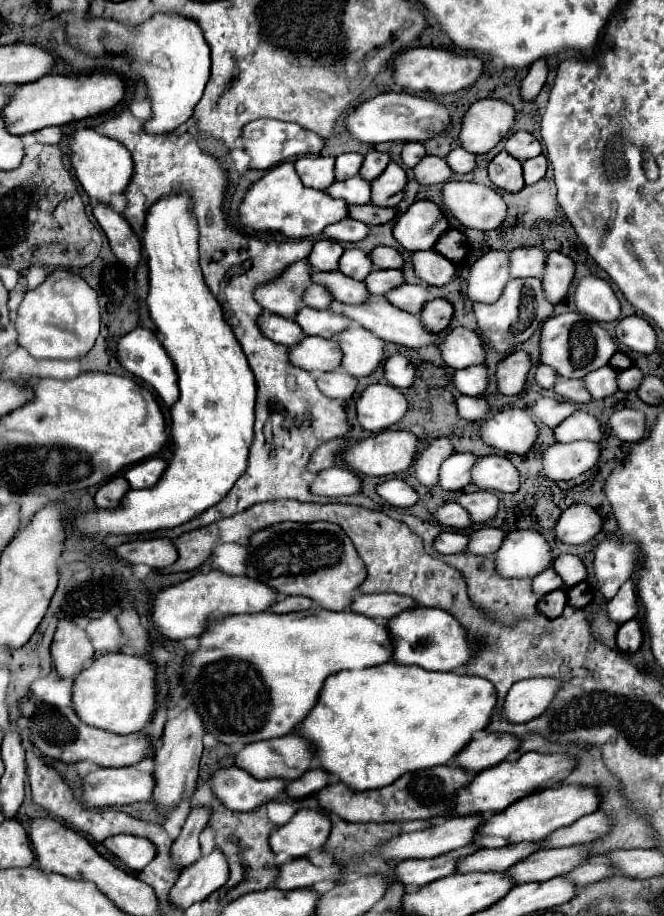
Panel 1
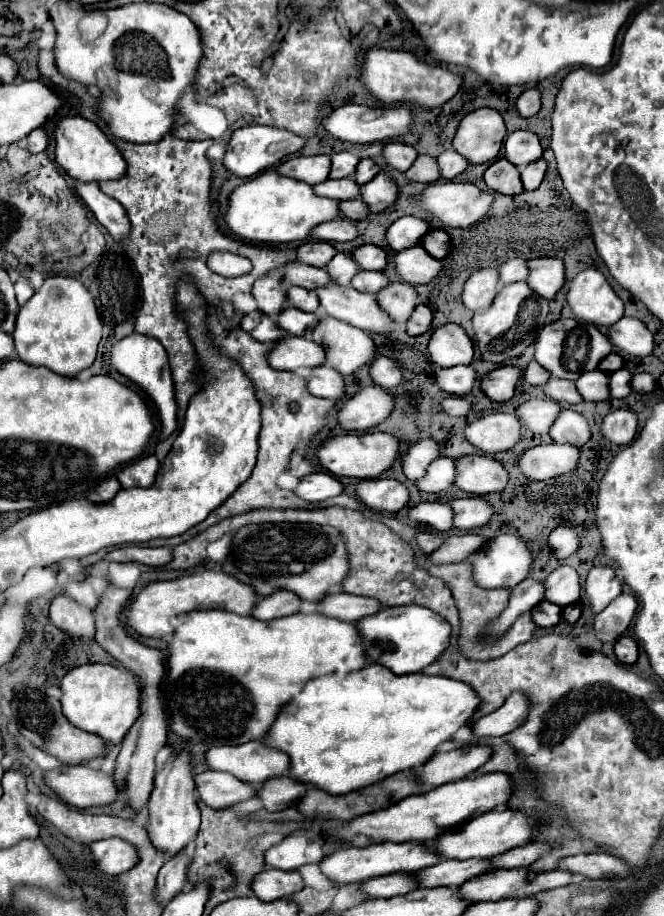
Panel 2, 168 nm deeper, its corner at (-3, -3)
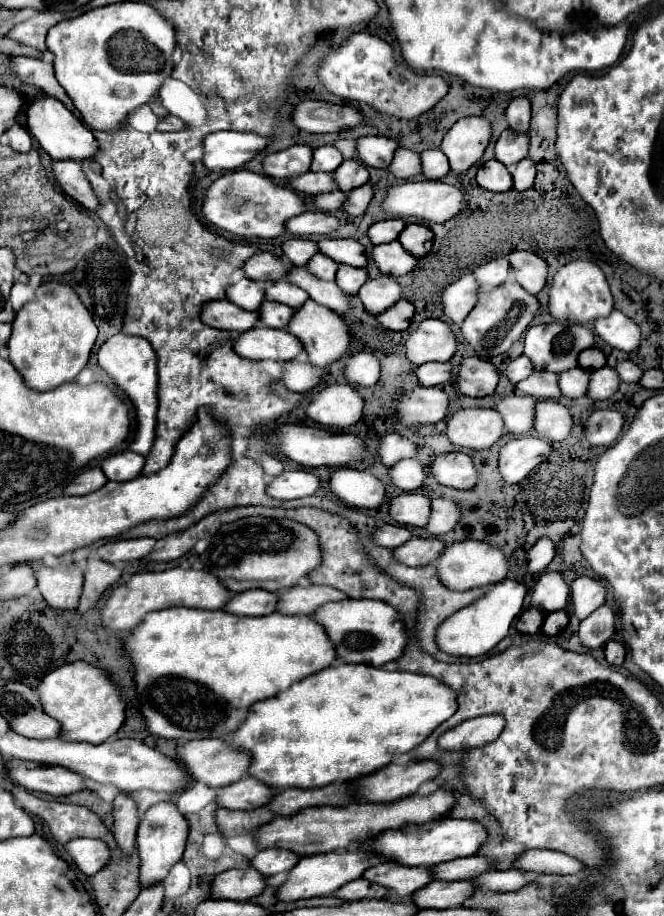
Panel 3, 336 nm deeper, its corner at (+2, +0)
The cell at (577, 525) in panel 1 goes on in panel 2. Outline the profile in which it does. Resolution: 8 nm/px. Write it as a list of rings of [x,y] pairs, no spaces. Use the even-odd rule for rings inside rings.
[[[558,526],[548,538],[548,546],[558,560],[564,560],[570,554],[574,554],[578,550],[578,544],[580,538],[572,526]]]

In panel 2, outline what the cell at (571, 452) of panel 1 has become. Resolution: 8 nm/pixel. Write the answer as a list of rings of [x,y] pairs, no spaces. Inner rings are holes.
[[[540,444],[528,448],[518,458],[518,468],[526,478],[546,480],[566,474],[578,464],[578,448],[566,444]]]

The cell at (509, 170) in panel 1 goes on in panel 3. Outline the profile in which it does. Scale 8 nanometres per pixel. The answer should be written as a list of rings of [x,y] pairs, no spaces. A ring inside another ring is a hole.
[[[491,159],[491,161],[485,161],[479,171],[477,171],[477,183],[487,189],[487,191],[509,191],[513,189],[513,179],[511,179],[511,173],[509,169],[499,163],[497,159]]]

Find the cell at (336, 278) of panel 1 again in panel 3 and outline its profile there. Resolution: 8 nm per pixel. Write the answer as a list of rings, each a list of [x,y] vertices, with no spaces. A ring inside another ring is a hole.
[[[257,253],[253,255],[245,267],[243,267],[245,275],[249,279],[255,279],[255,281],[279,281],[279,279],[285,279],[287,271],[291,271],[291,265],[281,261],[279,257],[275,257],[273,253]]]

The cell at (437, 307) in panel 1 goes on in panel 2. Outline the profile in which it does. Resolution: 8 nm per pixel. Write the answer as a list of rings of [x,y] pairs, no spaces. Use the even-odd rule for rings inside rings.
[[[418,304],[414,308],[414,314],[410,316],[410,320],[406,322],[406,332],[410,336],[418,336],[418,334],[424,334],[432,324],[432,312],[428,306],[424,304]]]

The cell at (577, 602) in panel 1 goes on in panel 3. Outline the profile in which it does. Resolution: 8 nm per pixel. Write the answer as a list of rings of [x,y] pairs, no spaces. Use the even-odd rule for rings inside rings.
[[[565,609],[553,611],[553,613],[547,615],[541,631],[543,631],[545,635],[557,635],[557,633],[561,633],[561,631],[567,627],[567,623],[569,623],[569,613],[567,613]]]

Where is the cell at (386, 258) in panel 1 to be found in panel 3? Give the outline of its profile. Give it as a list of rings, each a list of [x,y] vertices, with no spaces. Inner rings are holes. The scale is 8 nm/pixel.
[[[323,239],[317,245],[321,253],[329,255],[337,263],[345,263],[353,267],[367,267],[365,247],[355,239]]]

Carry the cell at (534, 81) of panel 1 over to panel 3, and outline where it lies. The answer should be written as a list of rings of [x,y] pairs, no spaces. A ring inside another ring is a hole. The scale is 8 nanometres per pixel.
[[[515,97],[515,99],[509,103],[505,115],[507,115],[509,127],[511,127],[513,131],[523,131],[523,133],[527,133],[527,129],[529,129],[529,119],[531,119],[531,103],[529,103],[529,99],[527,99],[527,97]]]

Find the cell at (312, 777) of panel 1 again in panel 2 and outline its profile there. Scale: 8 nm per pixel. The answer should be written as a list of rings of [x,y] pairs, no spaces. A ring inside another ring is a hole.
[[[276,776],[276,778],[266,780],[262,786],[258,786],[256,798],[262,800],[264,810],[278,812],[278,810],[294,806],[298,798],[302,798],[304,792],[306,792],[304,784],[294,782],[288,776]]]

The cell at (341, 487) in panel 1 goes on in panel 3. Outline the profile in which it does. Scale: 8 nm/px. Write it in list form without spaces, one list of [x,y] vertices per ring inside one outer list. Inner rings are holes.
[[[295,469],[295,471],[283,471],[279,477],[275,477],[269,483],[267,493],[275,499],[299,499],[315,495],[319,487],[321,479],[315,473]]]

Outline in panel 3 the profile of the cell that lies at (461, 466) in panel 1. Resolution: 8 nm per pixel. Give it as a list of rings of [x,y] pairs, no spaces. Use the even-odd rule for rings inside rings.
[[[403,459],[389,471],[391,483],[397,485],[403,491],[419,489],[427,477],[427,465],[423,465],[417,459]]]

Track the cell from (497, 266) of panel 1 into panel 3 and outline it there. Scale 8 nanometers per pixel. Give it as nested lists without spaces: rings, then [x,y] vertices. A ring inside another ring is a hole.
[[[463,275],[443,291],[443,311],[453,323],[463,323],[477,303],[479,287],[473,275]]]

